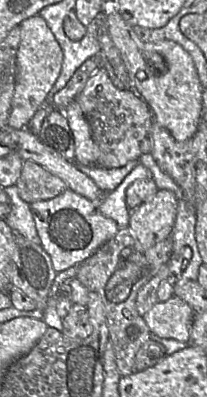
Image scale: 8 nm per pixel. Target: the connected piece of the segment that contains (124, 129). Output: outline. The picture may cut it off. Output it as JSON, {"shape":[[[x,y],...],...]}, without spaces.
{"shape":[[[103,68],[96,71],[76,98],[89,122],[92,137],[99,148],[97,165],[118,168],[138,160],[141,141],[151,135],[153,116],[147,103],[133,90],[118,89]]]}

